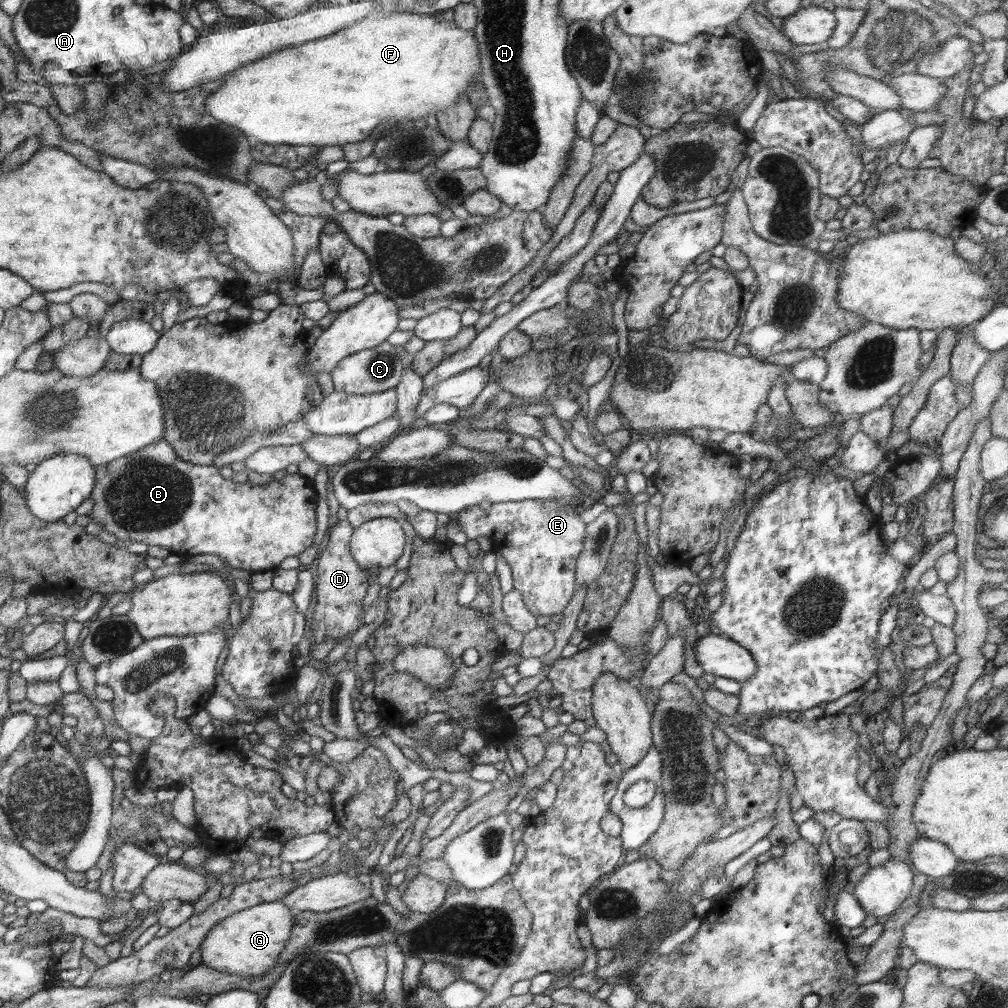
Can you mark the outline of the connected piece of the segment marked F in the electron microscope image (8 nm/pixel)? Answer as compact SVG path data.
M377 12L368 14L365 18L358 20L340 31L324 36L320 39L302 43L302 45L292 45L286 49L280 49L276 53L266 55L264 58L256 59L252 63L234 70L222 78L222 84L217 90L212 91L207 98L208 112L219 120L242 130L244 134L253 136L253 139L264 144L290 144L292 146L344 146L348 143L360 142L366 140L366 136L372 136L372 130L382 122L394 118L396 124L404 118L418 118L426 114L438 113L448 107L452 107L460 95L468 95L469 85L482 78L482 62L480 62L479 42L475 38L473 31L460 28L455 22L446 22L443 16L440 18L434 15L397 13L382 14Z

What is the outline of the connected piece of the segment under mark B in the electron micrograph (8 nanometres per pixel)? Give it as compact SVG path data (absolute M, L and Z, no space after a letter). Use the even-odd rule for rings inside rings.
M166 439L148 444L143 450L112 463L95 466L96 488L90 521L102 523L104 531L114 534L117 540L164 546L170 553L186 558L196 554L216 554L229 566L250 572L278 569L284 558L299 556L310 548L316 534L314 508L318 502L318 494L310 479L296 472L286 473L282 479L268 481L265 485L236 484L233 479L222 478L216 467L215 464L204 466L182 460Z

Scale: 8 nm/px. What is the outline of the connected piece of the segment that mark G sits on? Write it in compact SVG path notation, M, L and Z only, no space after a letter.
M281 900L260 903L236 912L215 924L203 938L200 947L202 964L218 972L237 976L263 976L272 965L280 961L280 953L291 938L295 912Z

